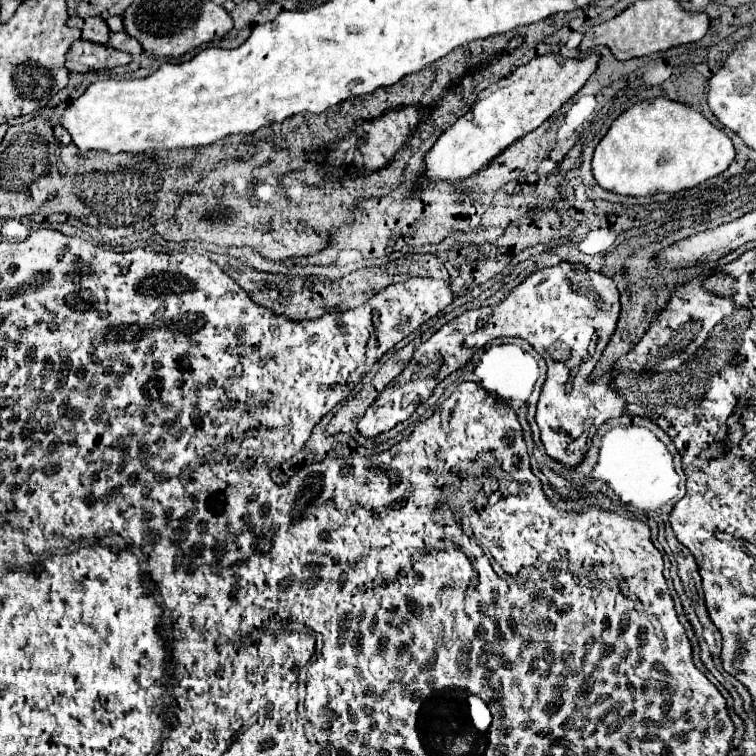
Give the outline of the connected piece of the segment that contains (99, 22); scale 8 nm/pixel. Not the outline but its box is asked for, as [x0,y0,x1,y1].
[68,16,110,44]

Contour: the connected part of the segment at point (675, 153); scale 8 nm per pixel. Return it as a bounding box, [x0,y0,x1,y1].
[592,98,734,196]

